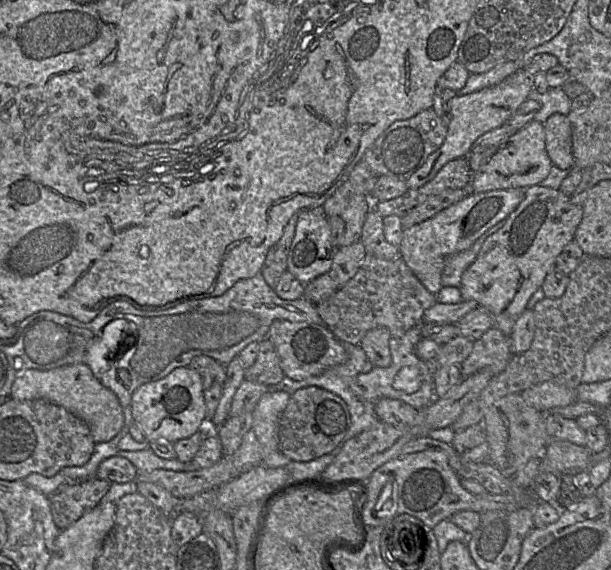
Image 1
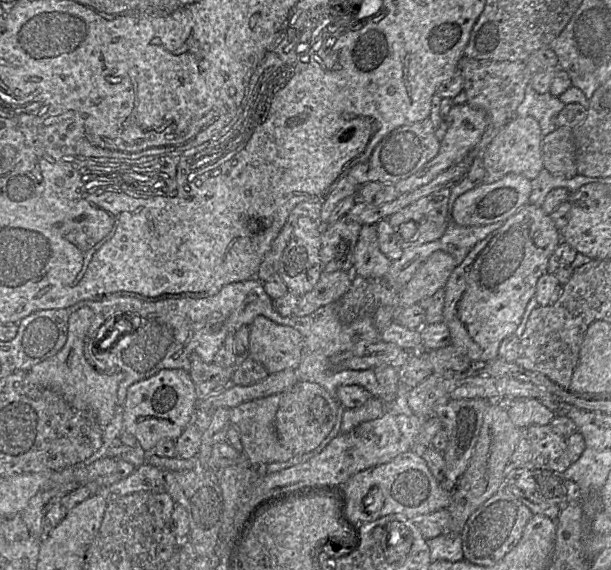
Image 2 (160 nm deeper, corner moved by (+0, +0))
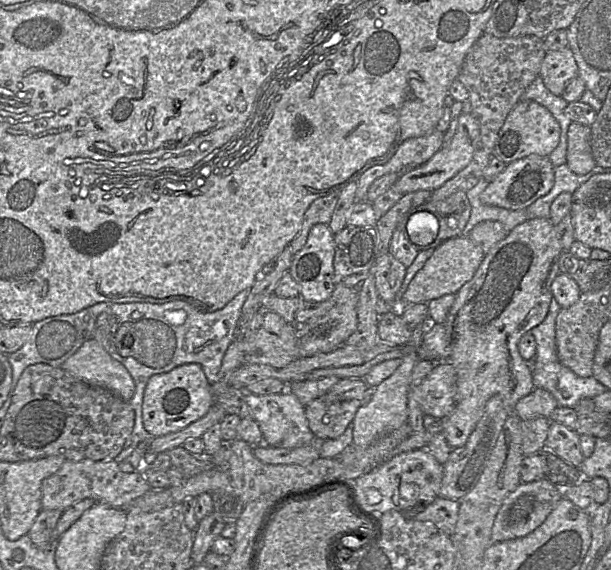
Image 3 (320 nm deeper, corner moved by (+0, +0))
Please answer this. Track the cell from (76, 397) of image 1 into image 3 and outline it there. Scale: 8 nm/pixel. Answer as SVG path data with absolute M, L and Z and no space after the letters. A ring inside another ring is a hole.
M87 340L62 365L71 376L87 384L102 387L129 402L135 383L123 364L113 359L95 340Z

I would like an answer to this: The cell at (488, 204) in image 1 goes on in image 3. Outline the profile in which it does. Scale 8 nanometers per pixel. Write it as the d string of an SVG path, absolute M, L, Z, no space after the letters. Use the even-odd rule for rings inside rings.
M529 155L507 164L506 168L489 182L480 194L480 201L485 205L497 206L509 210L527 209L538 198L546 195L553 187L554 165L548 157Z

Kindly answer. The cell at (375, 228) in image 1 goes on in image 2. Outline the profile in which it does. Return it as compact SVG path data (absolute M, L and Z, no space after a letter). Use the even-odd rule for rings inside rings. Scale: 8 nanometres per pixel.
M363 225L354 253L354 273L359 278L383 277L392 261L380 249L376 225Z

